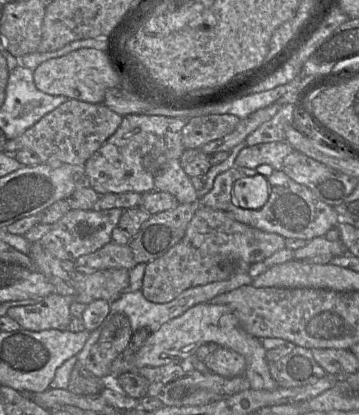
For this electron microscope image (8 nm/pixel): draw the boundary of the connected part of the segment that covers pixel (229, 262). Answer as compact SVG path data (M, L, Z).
M181 240L161 257L146 263L141 292L150 302L168 303L191 287L223 281L239 274L248 273L250 266L236 253L202 253L190 242L184 243Z

